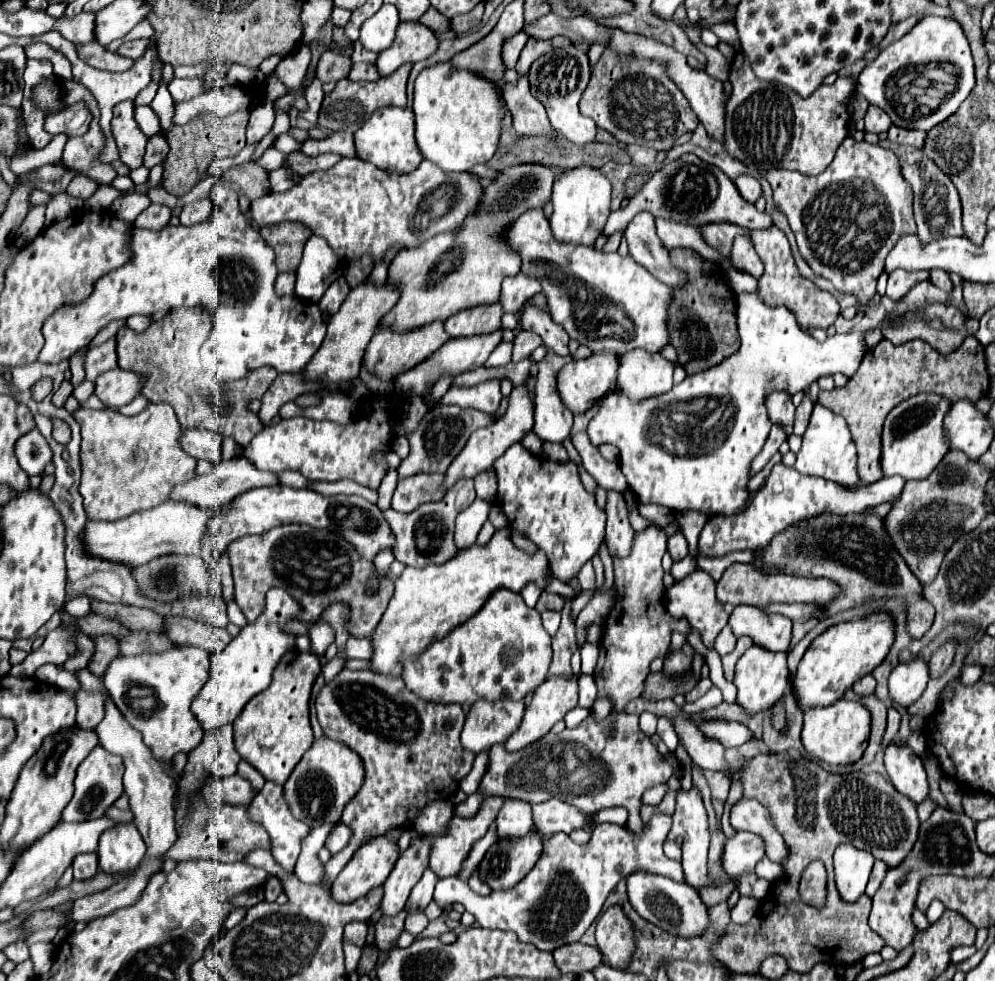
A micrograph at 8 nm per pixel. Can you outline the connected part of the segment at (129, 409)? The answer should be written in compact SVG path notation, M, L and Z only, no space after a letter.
M141 394L137 396L137 398L133 398L129 404L125 404L125 406L121 406L119 408L119 412L123 412L123 414L137 414L137 412L141 412L141 410L145 410L145 406L147 406L149 402L147 402L147 398L143 398Z

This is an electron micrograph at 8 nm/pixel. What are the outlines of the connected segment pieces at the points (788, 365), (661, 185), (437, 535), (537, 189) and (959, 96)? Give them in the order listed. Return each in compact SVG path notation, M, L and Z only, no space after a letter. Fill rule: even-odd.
M741 292L737 298L737 324L743 342L739 352L731 354L713 368L687 376L681 384L673 386L671 392L639 404L619 392L607 394L599 412L589 422L587 434L595 446L609 442L619 448L621 470L641 504L661 504L675 512L697 510L709 516L743 512L749 500L747 484L751 478L751 460L759 454L759 450L763 450L771 430L771 420L767 418L763 398L771 390L787 390L789 394L807 390L811 382L825 374L841 372L851 378L869 350L867 332L851 330L847 334L829 336L823 344L819 344L799 328L791 310L783 306L771 308L763 304L759 296L749 292Z
M693 152L681 154L677 160L669 162L661 170L657 170L653 174L653 178L637 194L637 198L633 198L633 202L629 202L625 208L621 208L609 216L607 228L603 234L611 236L613 232L625 230L625 226L635 216L635 212L641 212L641 210L649 210L655 218L681 222L681 224L689 224L689 226L703 226L703 224L711 224L711 222L733 222L733 224L737 224L741 228L749 228L749 230L773 226L771 216L767 216L765 212L759 212L751 202L747 202L739 194L735 182L731 182L731 178L725 172L721 172L713 164L703 162Z
M461 480L453 488L449 488L439 502L425 502L411 514L385 510L383 514L389 520L397 538L393 544L395 558L405 566L413 566L413 568L425 568L429 564L445 564L447 560L451 560L459 552L455 546L455 518L459 512L471 506L473 500L475 500L473 480Z
M523 164L523 166L507 168L495 178L493 186L485 188L485 194L481 198L481 204L479 204L477 212L467 218L467 222L461 230L457 230L455 234L453 232L439 234L439 236L427 240L423 246L419 246L415 250L401 250L393 258L393 262L389 266L389 276L387 276L389 284L393 284L399 290L399 300L381 318L379 326L385 326L385 328L389 328L393 332L399 332L399 334L405 334L405 332L421 328L429 322L447 320L449 316L453 316L461 310L475 308L475 306L481 306L481 304L495 304L499 300L503 278L517 274L519 268L521 268L519 254L513 252L511 248L507 248L505 244L501 244L499 234L503 232L507 222L515 220L527 208L543 206L551 198L551 186L553 186L553 172L547 166Z
M939 16L921 18L901 40L893 42L885 50L881 50L879 56L873 60L873 64L863 68L863 72L859 74L859 80L857 80L857 92L861 92L869 100L869 104L875 104L875 106L887 110L887 114L891 116L895 126L917 128L917 130L925 130L925 132L931 130L933 126L937 126L939 122L943 122L947 114L957 112L959 104L969 96L974 86L975 68L973 56L971 50L969 50L969 40L963 34L961 26L953 18L939 18ZM927 62L949 62L949 64L953 64L959 70L957 84L939 84L937 82L937 90L935 90L935 94L931 94L931 104L941 102L941 106L935 112L931 112L931 114L905 114L903 106L899 104L899 96L889 96L887 80L893 78L901 68L907 68L911 64L919 66L919 64L927 64ZM859 82L861 82L861 90L859 90Z

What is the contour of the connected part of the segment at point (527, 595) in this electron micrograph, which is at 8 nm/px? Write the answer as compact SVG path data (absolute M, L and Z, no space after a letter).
M530 583L522 590L521 596L527 606L534 608L539 599L539 596L541 595L541 592L542 591L534 584Z

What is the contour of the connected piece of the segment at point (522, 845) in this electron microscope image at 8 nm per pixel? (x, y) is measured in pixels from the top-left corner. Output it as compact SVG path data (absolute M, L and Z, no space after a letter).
M529 832L525 838L499 838L481 860L477 874L491 890L507 890L515 886L533 868L543 850L541 838Z

